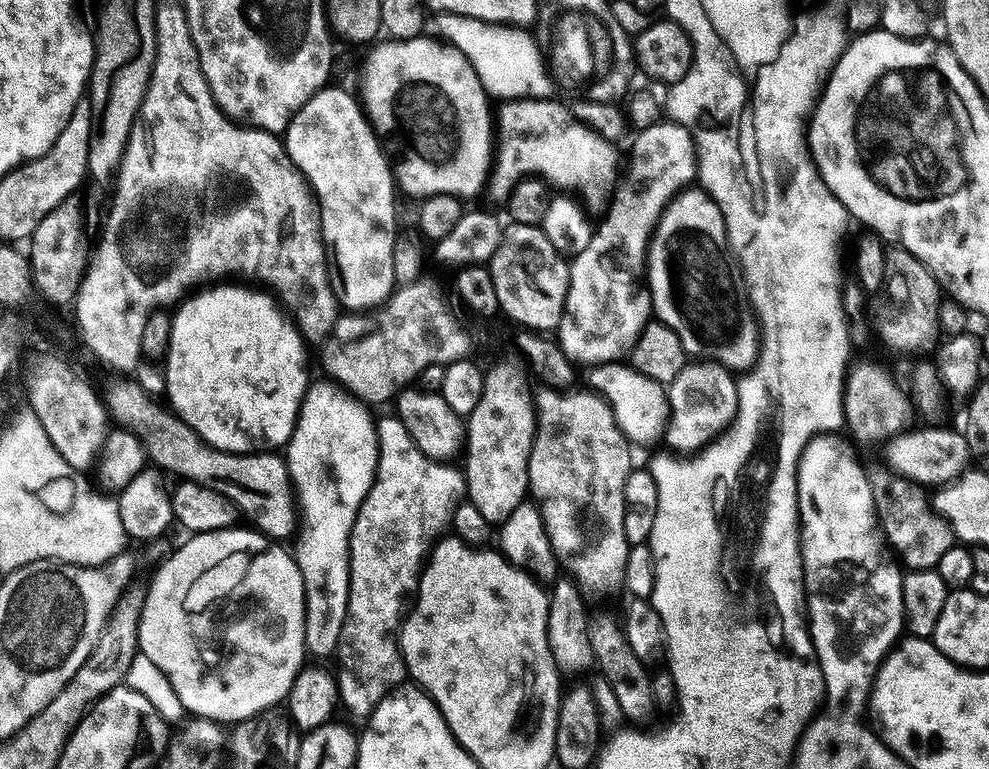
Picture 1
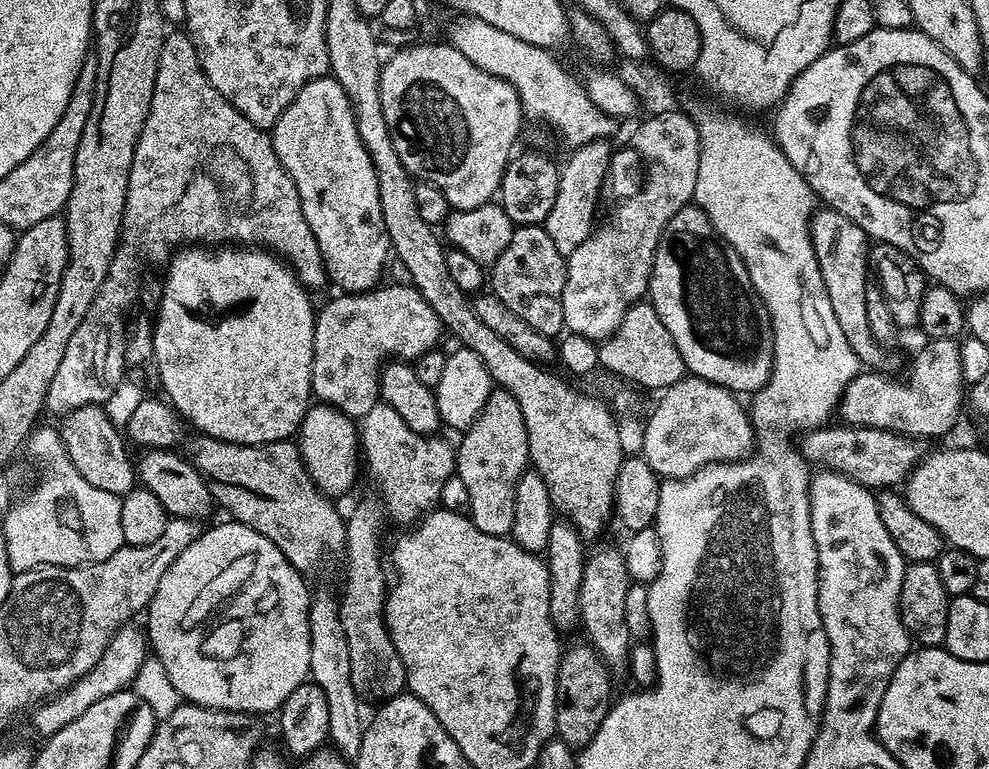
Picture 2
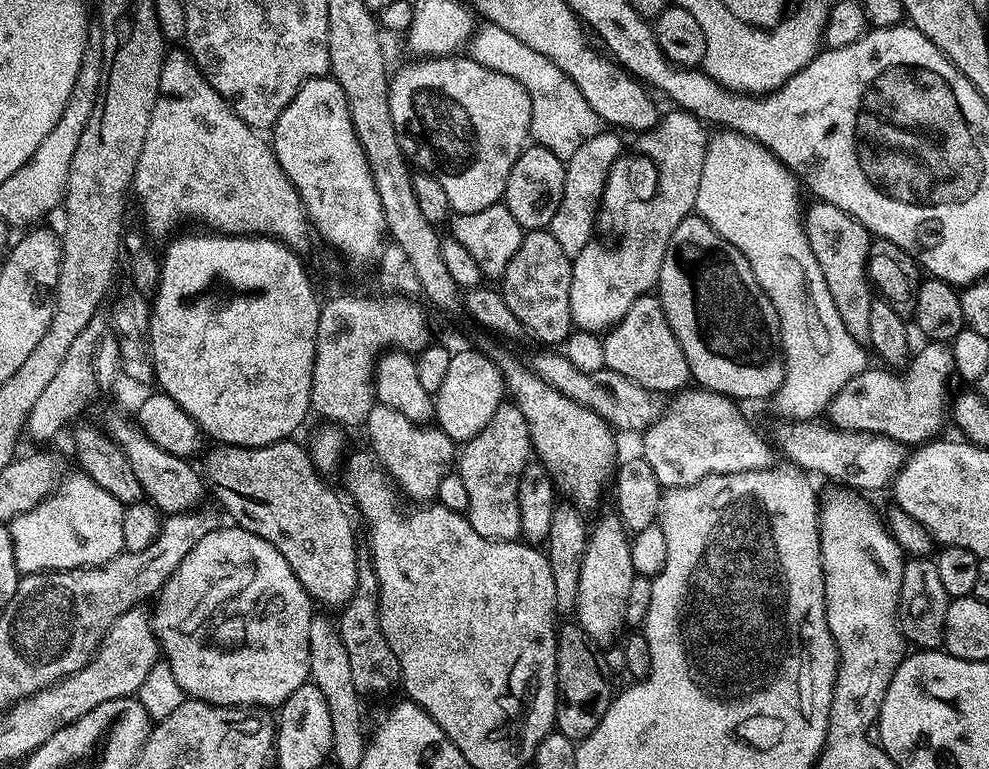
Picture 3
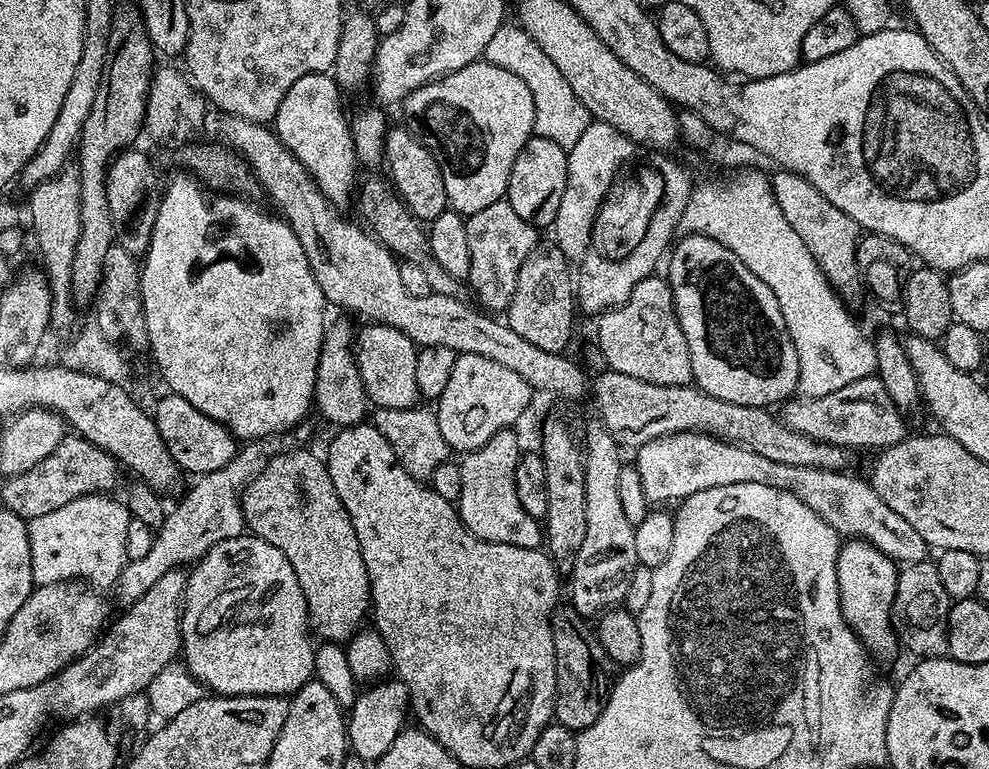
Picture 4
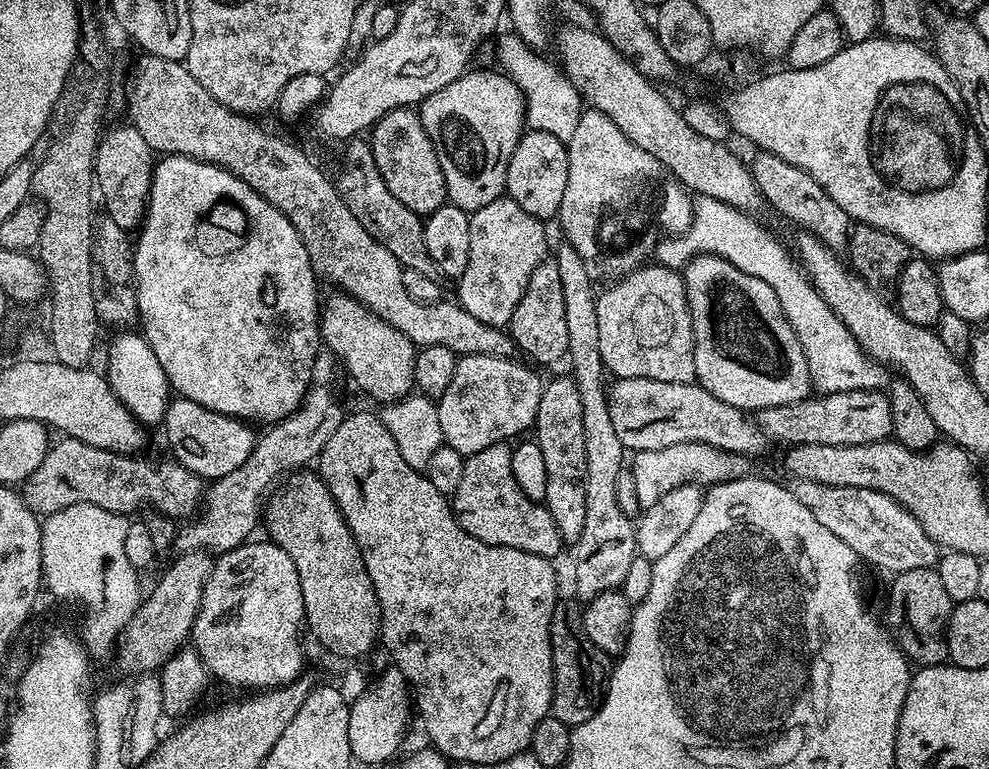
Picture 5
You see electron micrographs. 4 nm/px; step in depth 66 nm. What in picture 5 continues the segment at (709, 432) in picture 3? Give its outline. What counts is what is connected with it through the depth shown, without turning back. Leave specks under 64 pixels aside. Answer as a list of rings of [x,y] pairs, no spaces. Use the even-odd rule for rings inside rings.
[[[686,442],[678,446],[666,446],[666,450],[635,453],[630,460],[630,471],[634,478],[634,491],[638,493],[638,502],[641,509],[645,509],[654,506],[654,502],[662,498],[662,494],[670,494],[670,490],[683,484],[711,486],[724,484],[728,480],[739,480],[746,472],[744,464],[741,457],[723,452],[720,448]],[[792,480],[794,498],[830,530],[838,534],[861,561],[881,568],[887,574],[931,568],[938,559],[938,546],[922,530],[918,518],[910,514],[894,498],[878,490],[862,490],[850,486],[822,486],[809,480]]]

